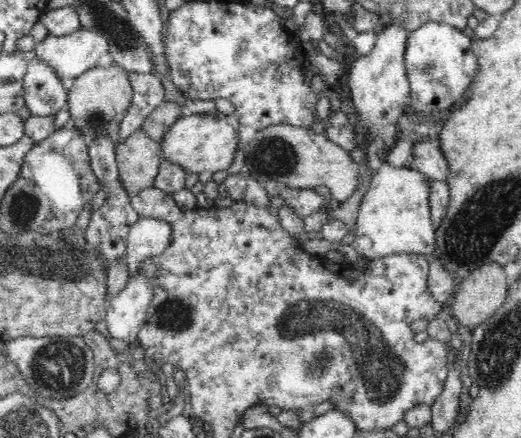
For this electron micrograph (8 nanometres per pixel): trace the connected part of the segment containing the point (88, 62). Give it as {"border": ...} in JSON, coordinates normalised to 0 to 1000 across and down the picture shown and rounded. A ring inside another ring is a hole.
{"border":[[[177,55],[132,80],[92,78],[79,98],[65,103],[61,123],[104,151],[115,178],[144,180],[184,153],[207,107],[211,100],[194,66]]]}

